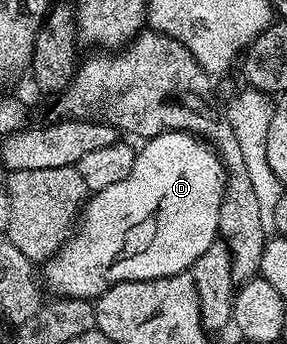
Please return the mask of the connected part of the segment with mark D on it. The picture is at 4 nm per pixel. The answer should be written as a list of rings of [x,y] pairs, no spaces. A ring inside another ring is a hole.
[[[170,129],[147,138],[136,149],[130,175],[111,187],[95,190],[84,203],[74,232],[55,256],[43,262],[44,281],[49,294],[58,297],[95,299],[123,281],[162,279],[189,272],[192,264],[218,240],[218,211],[224,194],[224,165],[216,150],[194,133]]]

